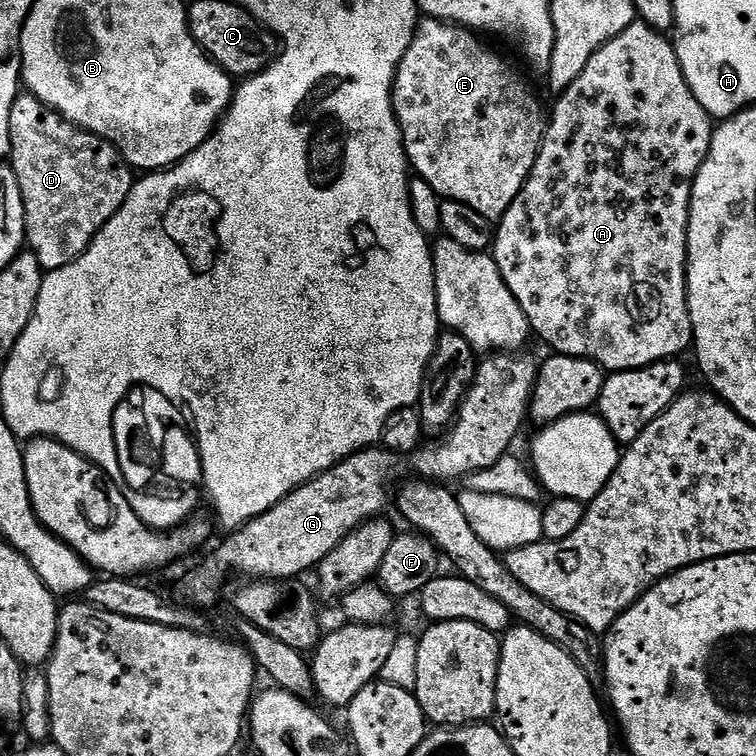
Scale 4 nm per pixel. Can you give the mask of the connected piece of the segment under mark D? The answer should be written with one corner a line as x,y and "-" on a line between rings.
31,94
17,96
10,110
10,166
18,178
24,203
24,235
27,247
38,258
45,273
74,262
90,246
90,242
118,214
122,202
134,183
134,169
124,161
120,151
109,140
72,124
59,114
46,114
44,103

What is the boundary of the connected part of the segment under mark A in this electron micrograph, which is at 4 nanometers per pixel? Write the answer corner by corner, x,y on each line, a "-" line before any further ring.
643,22
631,24
626,30
622,30
622,34
618,34
610,42
603,44
594,54
594,58
590,58
590,62
586,62
586,70
582,70
582,74
578,74
578,78
565,92
559,93
557,100
560,101
557,102
556,109
553,112
551,109
550,119
547,121
544,130
544,141
540,147
538,158
534,162
534,170
528,175
528,181
522,186
518,198
514,198
514,202
508,207
506,214
499,220
498,227
495,229
494,255
498,270
502,274
506,286
510,286
510,294
514,294
518,306
522,306
522,310
528,319
529,329
535,335
537,332
552,347
551,351
553,353
561,356
582,356
586,360
593,360
594,363
600,365
601,368
609,373
645,368
651,364
657,364
660,360
683,357
683,352
687,348
689,351
694,344
692,339
692,319
688,313
688,215
692,205
692,182
699,174
701,166
704,165
704,159
707,158
710,150
710,142
714,131
713,117
709,116
707,110
701,106
698,98
694,98
694,94
682,74
682,66
678,62
675,43
665,33
655,32
649,24

